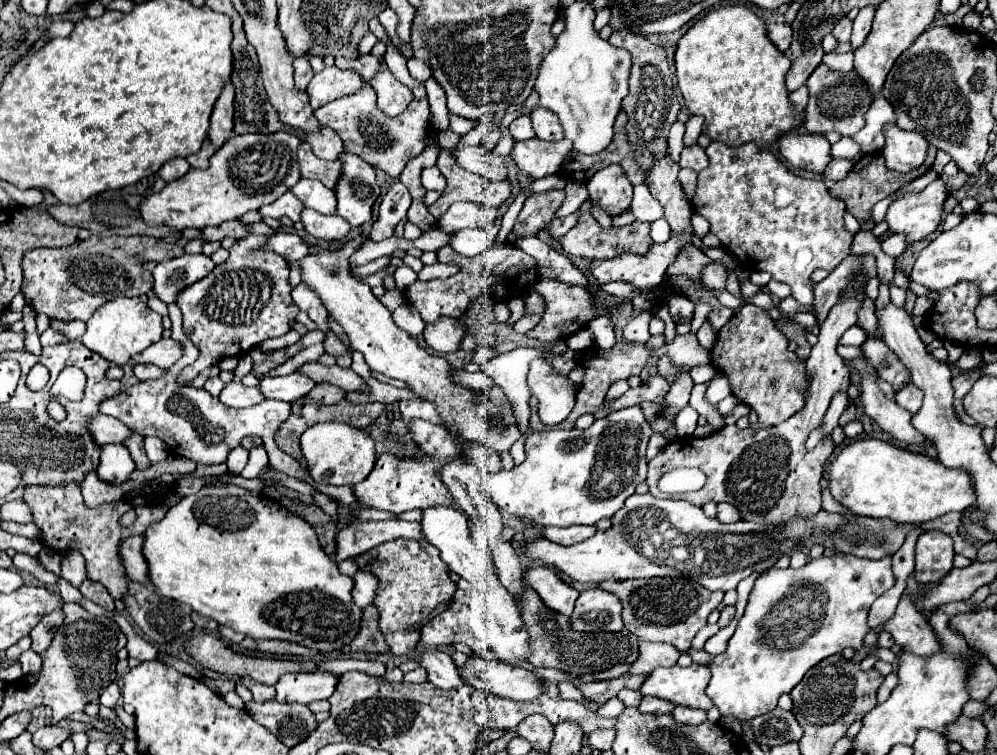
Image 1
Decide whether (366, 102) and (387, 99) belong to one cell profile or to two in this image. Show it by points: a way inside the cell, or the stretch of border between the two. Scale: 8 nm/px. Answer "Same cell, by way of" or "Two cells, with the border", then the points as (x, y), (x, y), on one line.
Two cells, with the border (369, 83), (377, 93), (377, 108), (382, 113), (385, 113), (385, 116), (391, 118), (402, 115), (415, 98)

